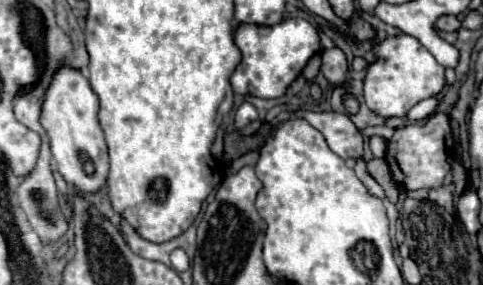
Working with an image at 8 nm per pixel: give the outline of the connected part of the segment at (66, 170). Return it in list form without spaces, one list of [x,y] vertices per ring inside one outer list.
[[[62,67],[54,75],[44,97],[40,121],[48,131],[52,155],[64,181],[84,195],[94,195],[104,189],[108,177],[108,147],[98,123],[98,97],[80,71]]]

